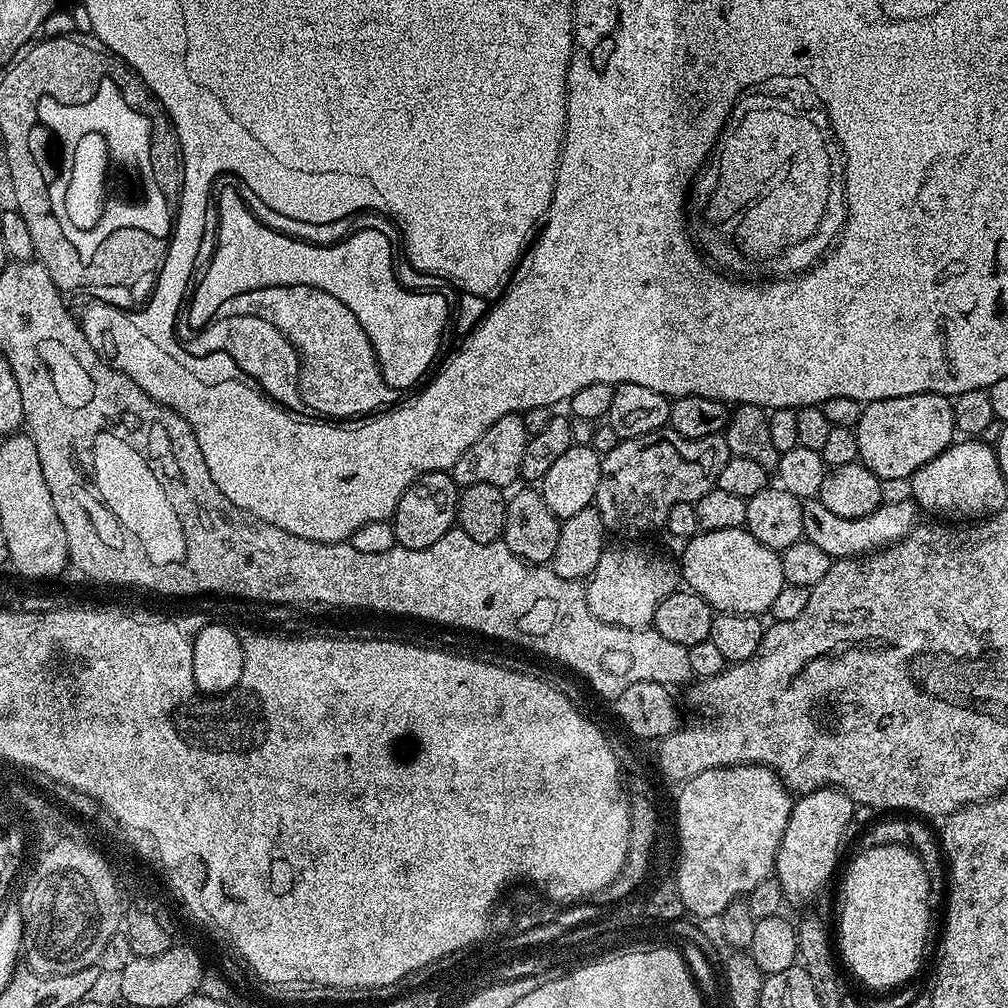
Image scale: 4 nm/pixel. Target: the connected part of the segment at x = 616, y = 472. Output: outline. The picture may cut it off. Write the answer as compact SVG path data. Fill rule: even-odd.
M671 426L658 429L657 432L642 434L638 438L620 440L610 454L600 461L600 477L598 478L598 494L594 501L596 513L602 518L605 529L616 532L652 532L655 528L663 529L668 523L668 515L678 502L695 504L710 489L716 487L718 474L722 474L722 466L726 466L729 450L723 435L706 438L682 438Z

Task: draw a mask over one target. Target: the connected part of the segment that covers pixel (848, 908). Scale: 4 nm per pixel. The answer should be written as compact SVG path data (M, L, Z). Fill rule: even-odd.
M901 844L894 846L874 846L873 848L864 848L852 860L852 865L848 868L848 873L844 876L844 905L840 908L840 944L838 940L838 956L844 964L872 990L891 990L899 988L900 985L909 983L912 975L920 968L920 959L924 956L924 947L928 944L928 872L924 868L924 863L916 857L916 853L908 848L903 848Z

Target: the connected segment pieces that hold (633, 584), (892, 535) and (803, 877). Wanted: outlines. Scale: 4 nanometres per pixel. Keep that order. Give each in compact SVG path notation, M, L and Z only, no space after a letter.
M616 544L605 547L604 552L598 560L598 566L589 577L586 594L587 605L596 620L604 621L607 624L616 624L620 628L640 629L651 625L654 611L658 603L668 597L672 592L677 591L679 585L678 568L675 561L662 556L653 550L652 547L644 544Z
M818 498L802 502L803 539L821 548L833 558L851 558L853 556L869 555L888 547L901 540L906 532L917 521L918 515L915 505L906 500L881 503L874 511L862 518L840 518L822 506Z
M819 788L803 793L793 803L792 813L786 822L786 834L778 846L775 879L780 881L787 903L808 904L828 884L844 835L853 827L852 819L857 810L856 803L841 788Z

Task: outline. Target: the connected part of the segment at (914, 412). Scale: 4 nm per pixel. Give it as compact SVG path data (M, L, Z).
M936 392L869 400L854 431L858 438L859 463L865 464L884 482L907 481L918 469L943 454L957 435L952 401Z

